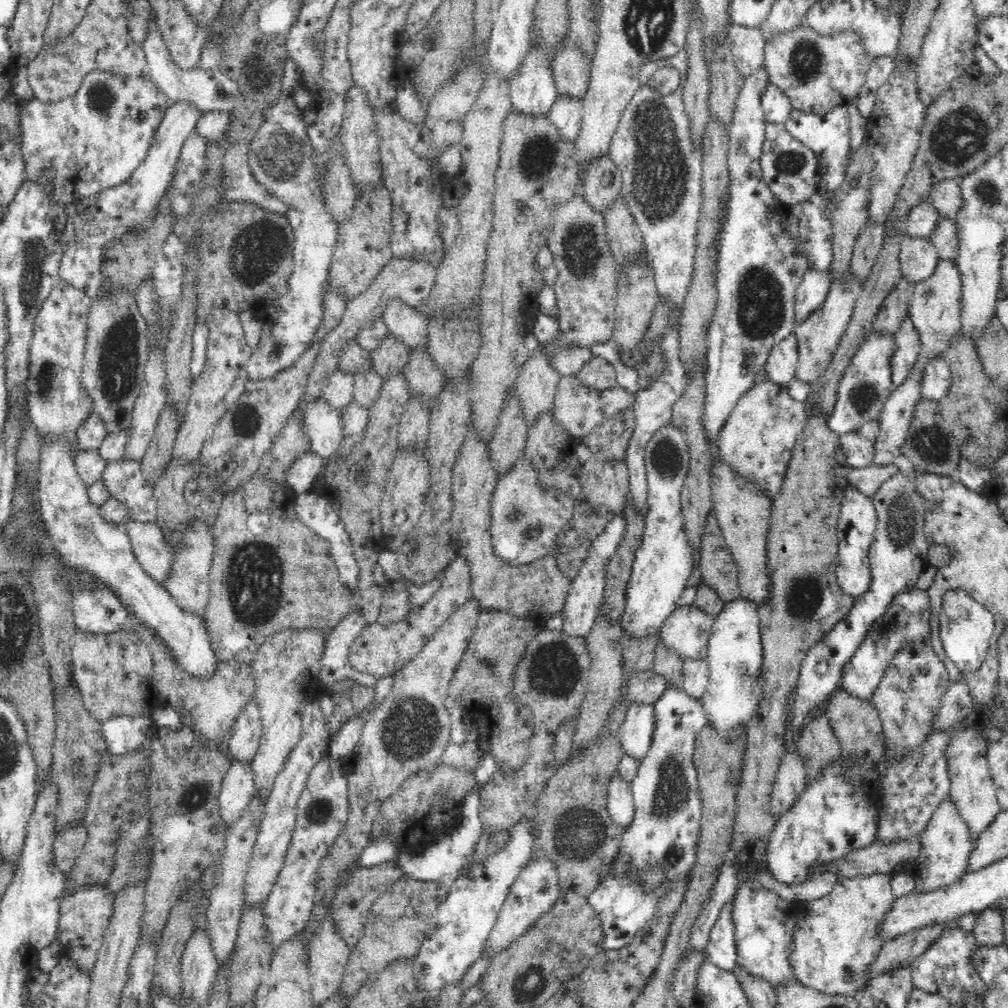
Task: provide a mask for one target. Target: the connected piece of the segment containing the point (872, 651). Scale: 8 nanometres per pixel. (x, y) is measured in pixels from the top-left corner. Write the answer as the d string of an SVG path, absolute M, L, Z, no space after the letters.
M914 586L896 595L885 614L878 618L865 640L860 643L858 650L845 664L840 680L842 688L854 697L871 700L888 663L902 644L917 640L928 641L931 629L930 619L931 610L927 591Z

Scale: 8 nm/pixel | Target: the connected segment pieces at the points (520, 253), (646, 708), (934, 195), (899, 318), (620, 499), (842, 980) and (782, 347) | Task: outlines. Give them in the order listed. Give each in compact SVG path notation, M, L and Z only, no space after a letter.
M510 109L503 123L499 153L493 229L487 247L479 308L481 343L478 356L471 364L468 382L471 420L486 444L492 440L506 397L515 390L522 365L529 359L520 332L522 322L518 320L523 316L520 309L524 296L536 300L540 289L547 285L536 256L546 244L546 233L551 228L556 207L574 196L580 182L576 142L562 139L547 115L533 117Z
M630 704L619 731L623 752L632 759L642 762L652 744L654 724L656 717L652 705Z
M944 179L933 184L928 201L936 207L941 217L955 220L963 201L959 179Z
M900 280L894 287L873 321L874 331L890 333L898 332L900 325L909 318L911 301L914 296L915 283Z
M590 457L579 471L584 498L598 514L621 514L629 494L629 472L625 459L598 460Z
M874 873L850 878L840 876L826 896L803 904L789 954L795 978L828 996L859 999L870 982L865 968L886 942L879 932L894 899L891 874Z
M793 334L777 342L765 364L768 379L775 384L787 386L796 376L798 359L798 341Z

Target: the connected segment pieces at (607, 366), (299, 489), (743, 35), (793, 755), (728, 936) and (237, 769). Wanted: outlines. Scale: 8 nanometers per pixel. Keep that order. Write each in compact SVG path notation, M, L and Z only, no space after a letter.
M603 354L590 358L577 378L595 390L613 390L619 387L614 365Z
M311 450L303 452L289 466L285 474L285 484L298 495L309 492L324 464L325 459Z
M730 24L727 41L738 72L748 78L763 66L765 37L760 27Z
M797 751L787 752L782 758L771 793L774 820L793 807L808 784L805 760Z
M731 901L725 902L705 946L707 959L727 971L732 971L738 965L731 906Z
M234 759L221 785L219 813L227 825L233 825L256 795L254 771L251 764Z

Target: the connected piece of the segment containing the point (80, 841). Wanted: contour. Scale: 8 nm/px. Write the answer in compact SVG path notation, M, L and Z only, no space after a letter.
M80 821L57 834L53 854L56 867L62 870L62 874L68 875L75 866L85 848L87 836L86 825Z

